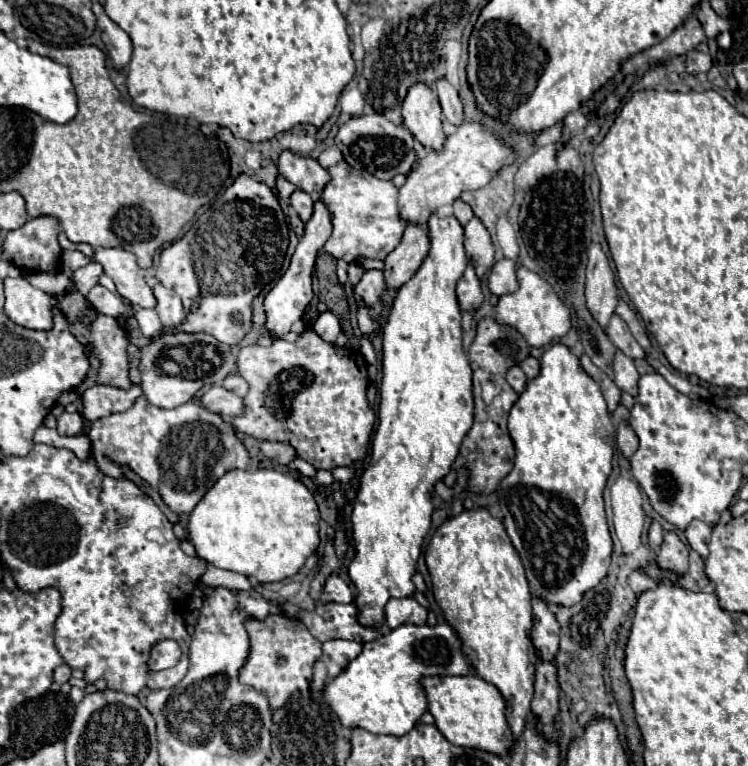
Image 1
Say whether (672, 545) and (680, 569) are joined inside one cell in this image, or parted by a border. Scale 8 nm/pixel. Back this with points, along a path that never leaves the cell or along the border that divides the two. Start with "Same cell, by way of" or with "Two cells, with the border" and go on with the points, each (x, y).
Same cell, by way of (674, 557)

